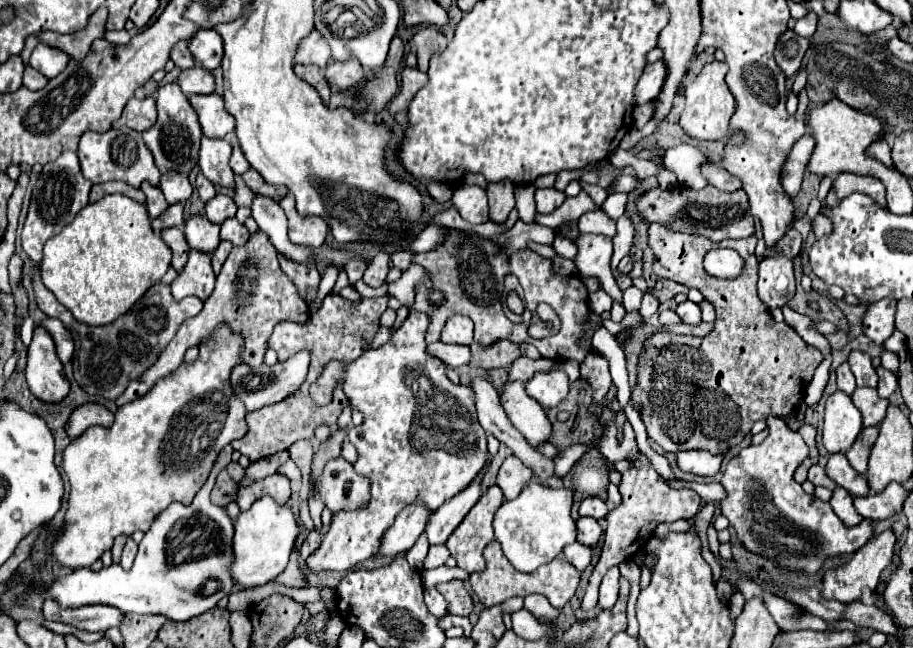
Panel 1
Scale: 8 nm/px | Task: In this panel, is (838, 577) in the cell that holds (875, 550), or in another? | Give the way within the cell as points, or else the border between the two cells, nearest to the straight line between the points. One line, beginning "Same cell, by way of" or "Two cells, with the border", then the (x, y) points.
Same cell, by way of (851, 572)

